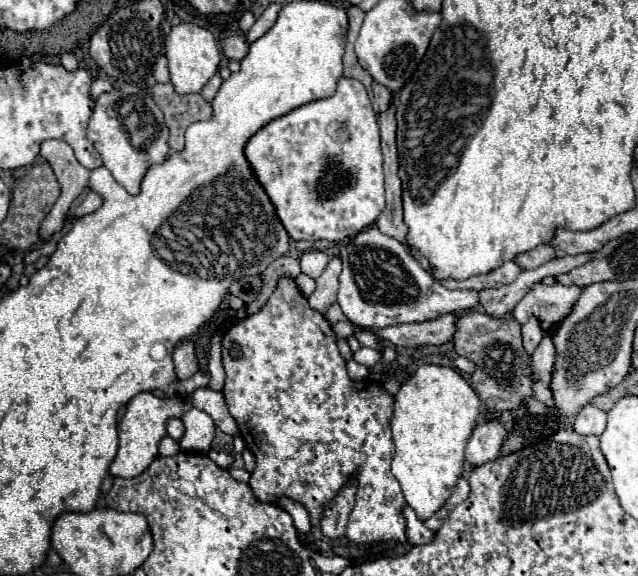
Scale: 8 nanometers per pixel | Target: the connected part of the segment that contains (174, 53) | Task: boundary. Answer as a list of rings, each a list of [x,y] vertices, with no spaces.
[[[181,23],[171,29],[167,43],[165,43],[165,55],[169,59],[171,83],[179,95],[199,93],[203,85],[217,73],[219,63],[221,63],[221,53],[211,31],[193,23]]]

